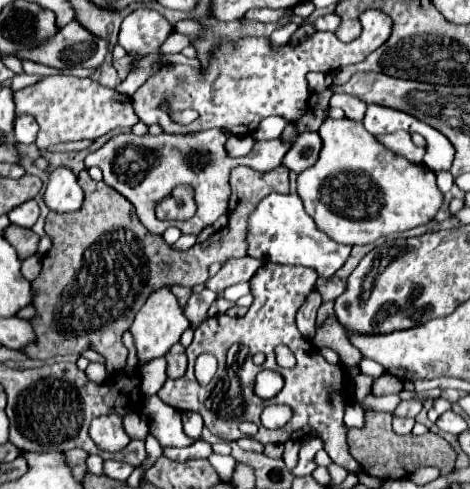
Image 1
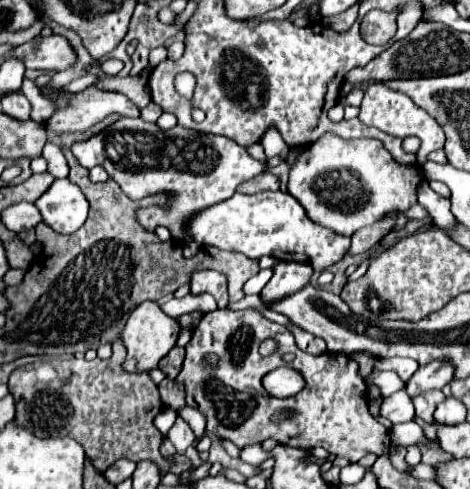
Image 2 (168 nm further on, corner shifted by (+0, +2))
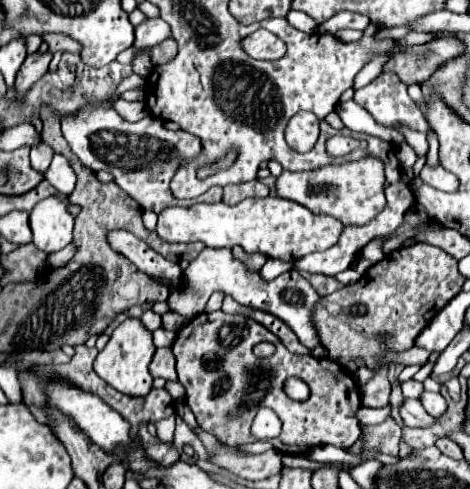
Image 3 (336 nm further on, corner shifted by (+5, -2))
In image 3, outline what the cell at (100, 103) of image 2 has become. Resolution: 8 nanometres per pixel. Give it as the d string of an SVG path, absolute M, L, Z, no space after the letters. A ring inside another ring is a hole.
M116 99L114 101L114 109L126 119L126 121L140 121L142 117L146 117L148 109L146 109L146 103L142 101L124 101L124 99Z

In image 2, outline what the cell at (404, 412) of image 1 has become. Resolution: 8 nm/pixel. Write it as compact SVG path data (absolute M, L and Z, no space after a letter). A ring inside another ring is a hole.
M435 359L433 363L427 363L413 373L413 377L407 381L407 393L415 397L429 389L441 389L451 379L453 379L453 365L449 363L449 359Z

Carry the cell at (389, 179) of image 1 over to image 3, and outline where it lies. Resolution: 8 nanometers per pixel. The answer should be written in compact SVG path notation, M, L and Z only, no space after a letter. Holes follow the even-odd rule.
M374 157L360 161L346 161L340 165L326 165L316 171L282 171L276 179L276 191L280 197L296 201L314 215L330 215L346 227L362 227L374 219L386 205L384 199L384 163Z

